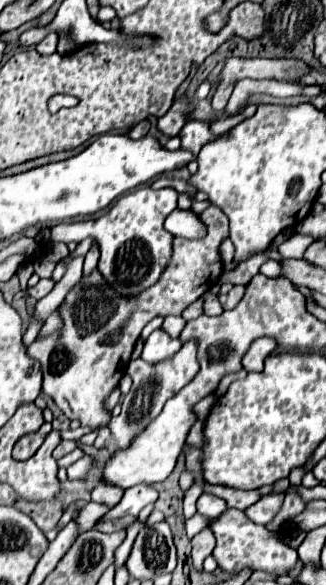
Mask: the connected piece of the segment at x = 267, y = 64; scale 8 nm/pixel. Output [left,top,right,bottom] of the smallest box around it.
[212,58,309,112]

